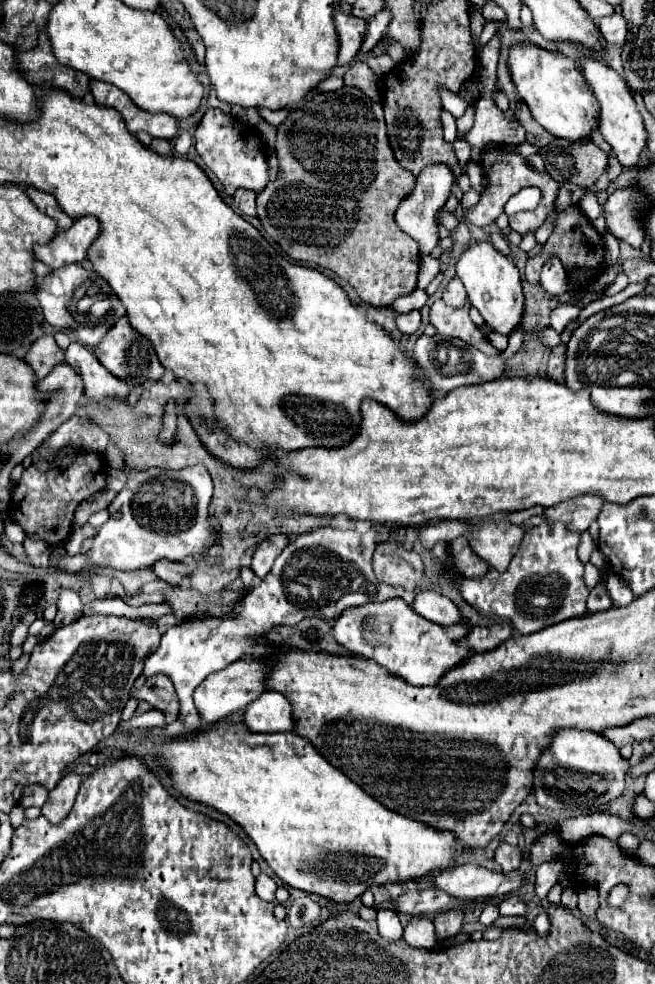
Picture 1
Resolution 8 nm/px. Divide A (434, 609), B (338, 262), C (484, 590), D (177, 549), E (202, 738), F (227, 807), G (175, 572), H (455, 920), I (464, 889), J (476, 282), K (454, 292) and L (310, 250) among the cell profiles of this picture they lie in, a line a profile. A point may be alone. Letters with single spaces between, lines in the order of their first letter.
A
B L
C
D
E F
G
H
I
J
K

